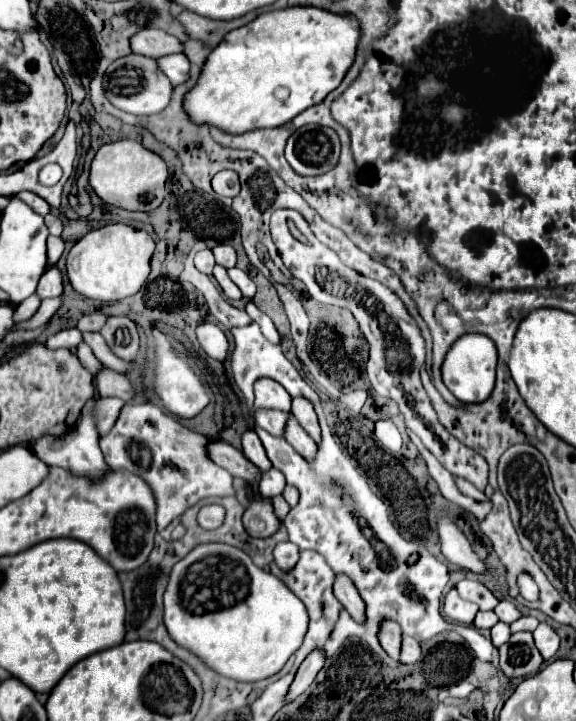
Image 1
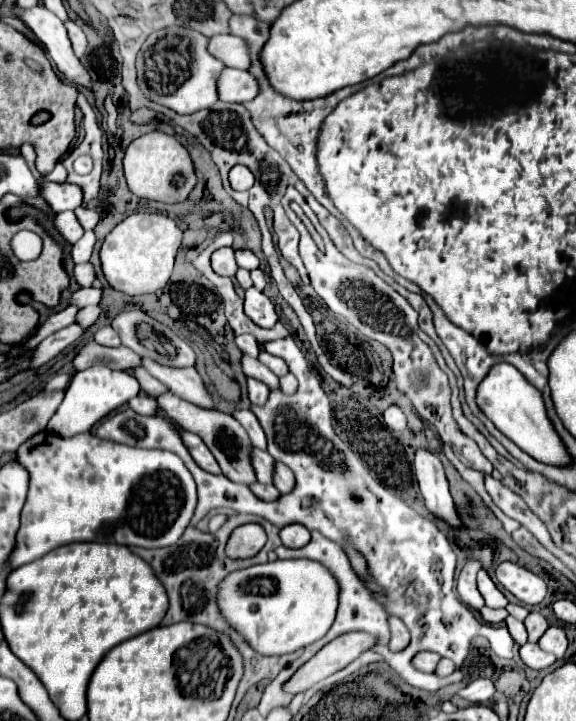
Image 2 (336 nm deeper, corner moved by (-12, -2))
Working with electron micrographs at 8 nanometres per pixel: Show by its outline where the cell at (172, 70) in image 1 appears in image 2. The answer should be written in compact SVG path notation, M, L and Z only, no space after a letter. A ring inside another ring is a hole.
M224 69L216 81L218 99L228 103L244 103L256 97L258 85L248 71L240 69Z

